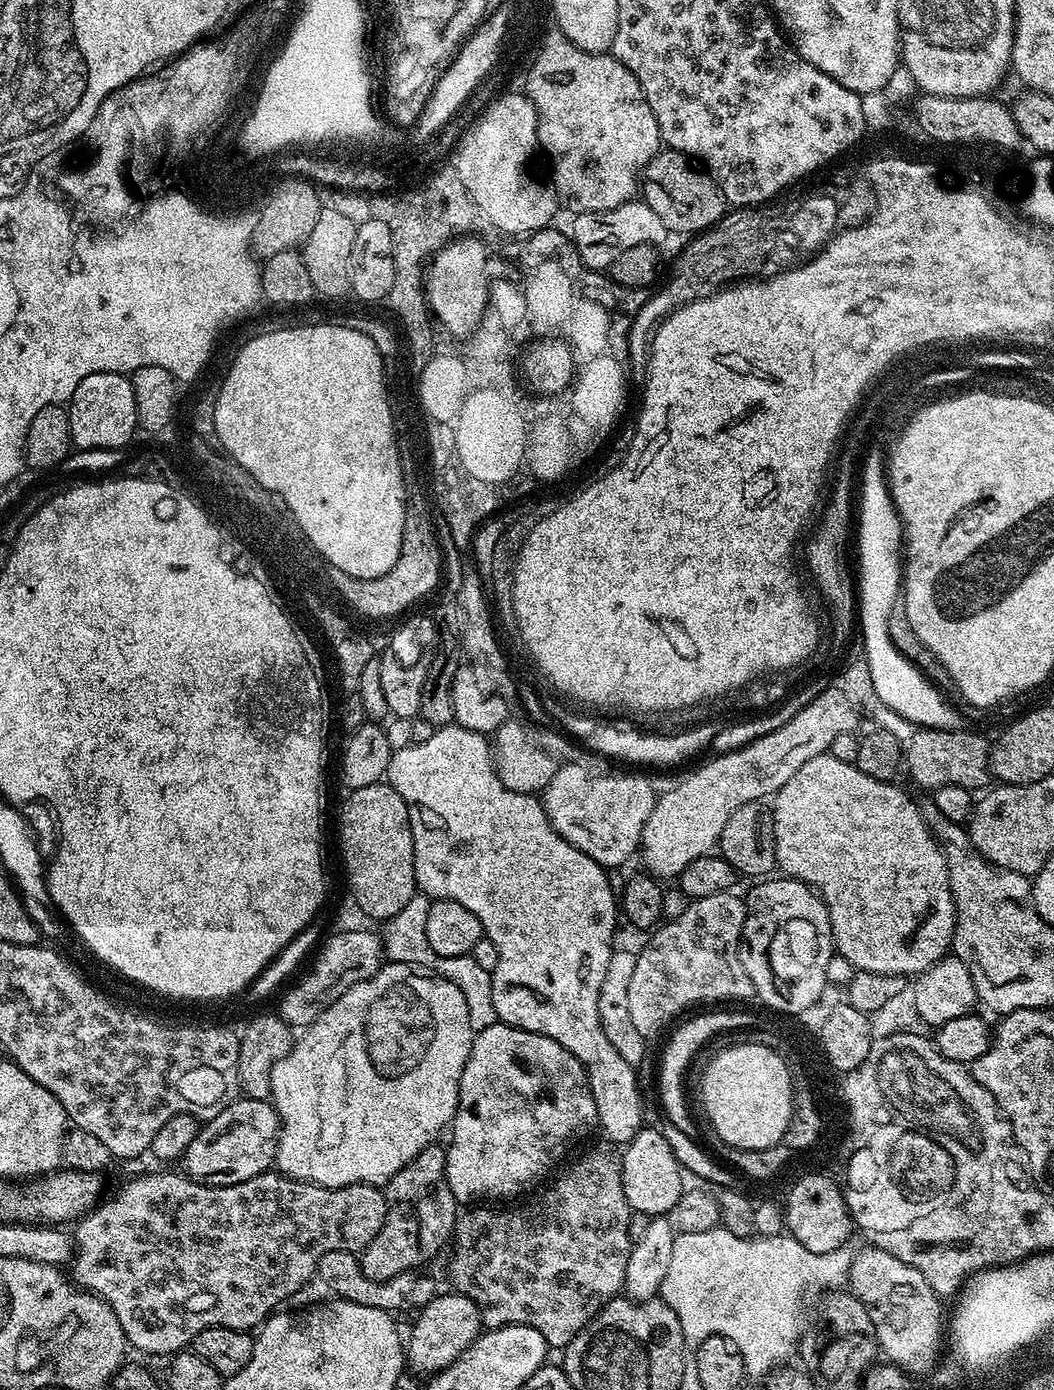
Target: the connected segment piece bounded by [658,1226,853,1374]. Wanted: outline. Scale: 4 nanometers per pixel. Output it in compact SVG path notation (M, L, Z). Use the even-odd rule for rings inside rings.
M723 1226L702 1230L698 1234L681 1232L675 1237L670 1268L658 1296L667 1302L674 1314L678 1314L682 1334L686 1338L734 1338L743 1348L753 1372L768 1374L776 1368L775 1360L787 1356L793 1343L802 1340L800 1303L804 1300L804 1291L808 1287L840 1290L848 1284L848 1271L853 1258L853 1253L848 1251L847 1247L842 1247L830 1254L810 1254L810 1250L802 1246L802 1242L787 1234L756 1234L749 1238L730 1234L730 1230Z

